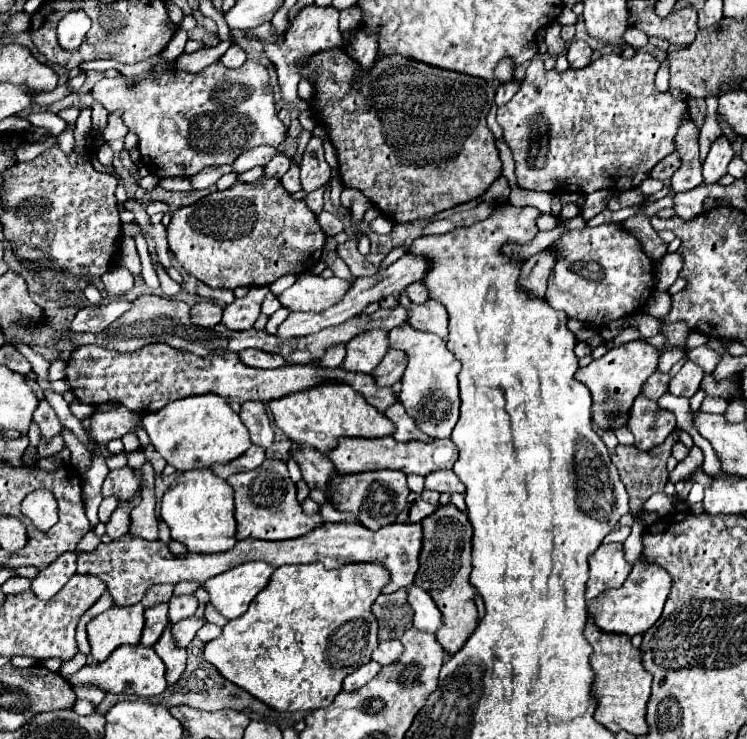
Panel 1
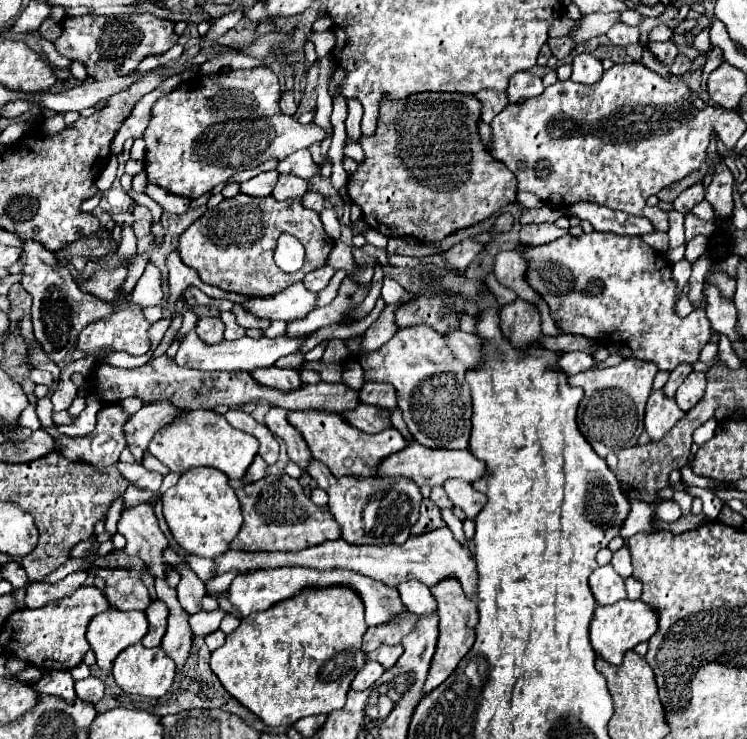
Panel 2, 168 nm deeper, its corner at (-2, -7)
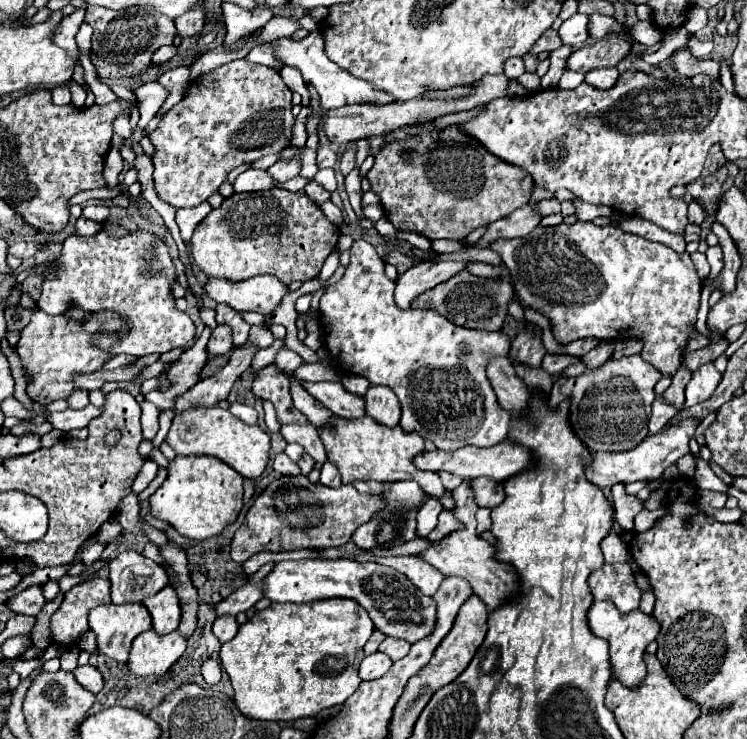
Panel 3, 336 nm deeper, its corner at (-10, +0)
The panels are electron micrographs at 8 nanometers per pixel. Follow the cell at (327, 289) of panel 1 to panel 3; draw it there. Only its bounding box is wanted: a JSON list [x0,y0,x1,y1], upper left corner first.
[206,274,288,318]

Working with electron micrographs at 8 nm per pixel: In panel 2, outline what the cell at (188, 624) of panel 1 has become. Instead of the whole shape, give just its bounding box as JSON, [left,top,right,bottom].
[190,609,226,637]

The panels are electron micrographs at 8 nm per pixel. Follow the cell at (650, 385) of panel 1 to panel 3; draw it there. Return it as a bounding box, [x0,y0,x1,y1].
[684,340,728,372]

